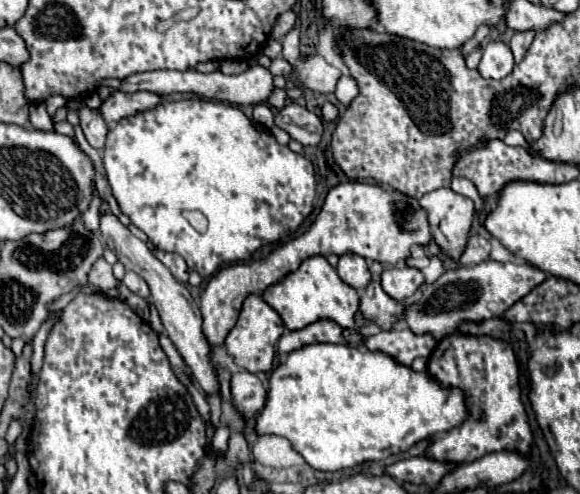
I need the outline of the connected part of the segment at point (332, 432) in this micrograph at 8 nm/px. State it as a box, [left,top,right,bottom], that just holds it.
[256,344,466,472]

